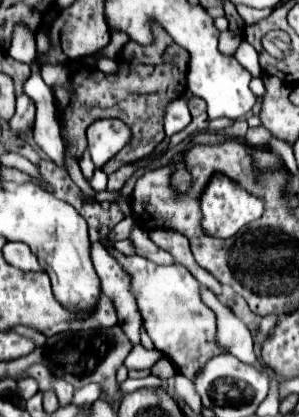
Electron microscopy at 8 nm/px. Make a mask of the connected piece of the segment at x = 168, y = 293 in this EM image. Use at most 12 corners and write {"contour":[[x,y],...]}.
{"contour":[[103,240],[127,274],[155,348],[189,380],[223,350],[215,312],[181,264],[123,256]]}

